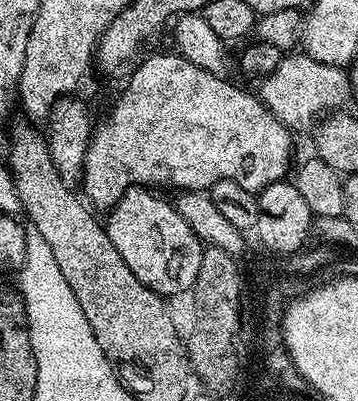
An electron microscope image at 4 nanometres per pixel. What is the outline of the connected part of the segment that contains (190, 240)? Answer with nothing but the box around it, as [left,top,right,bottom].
[105,186,203,298]

